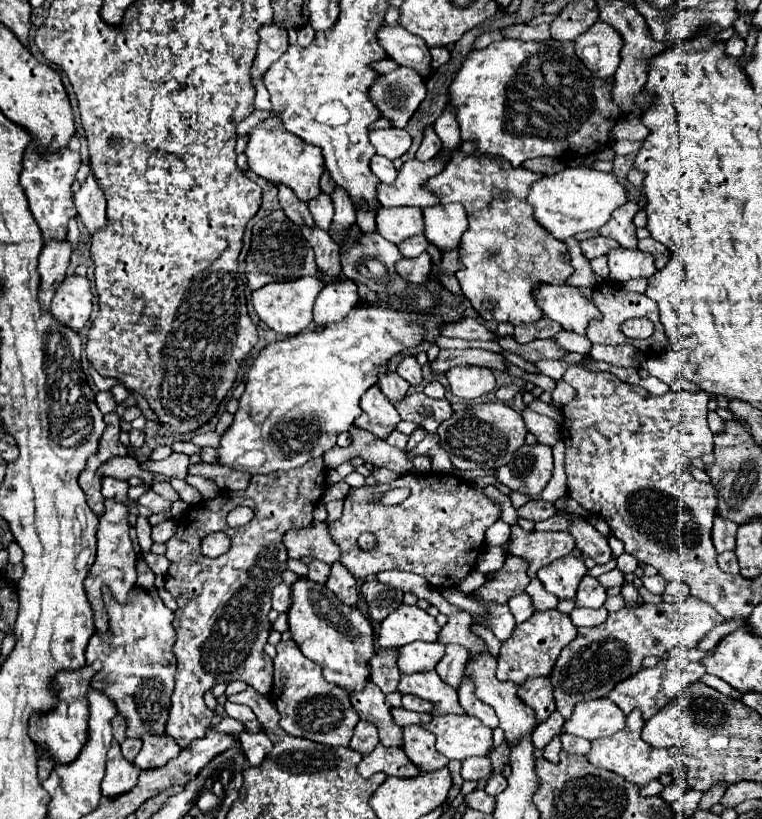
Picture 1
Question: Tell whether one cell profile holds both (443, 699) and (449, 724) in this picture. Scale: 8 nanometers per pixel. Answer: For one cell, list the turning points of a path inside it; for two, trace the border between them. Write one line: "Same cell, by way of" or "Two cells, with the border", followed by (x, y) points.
Two cells, with the border (430, 716), (443, 717), (444, 715), (449, 714), (465, 714)

